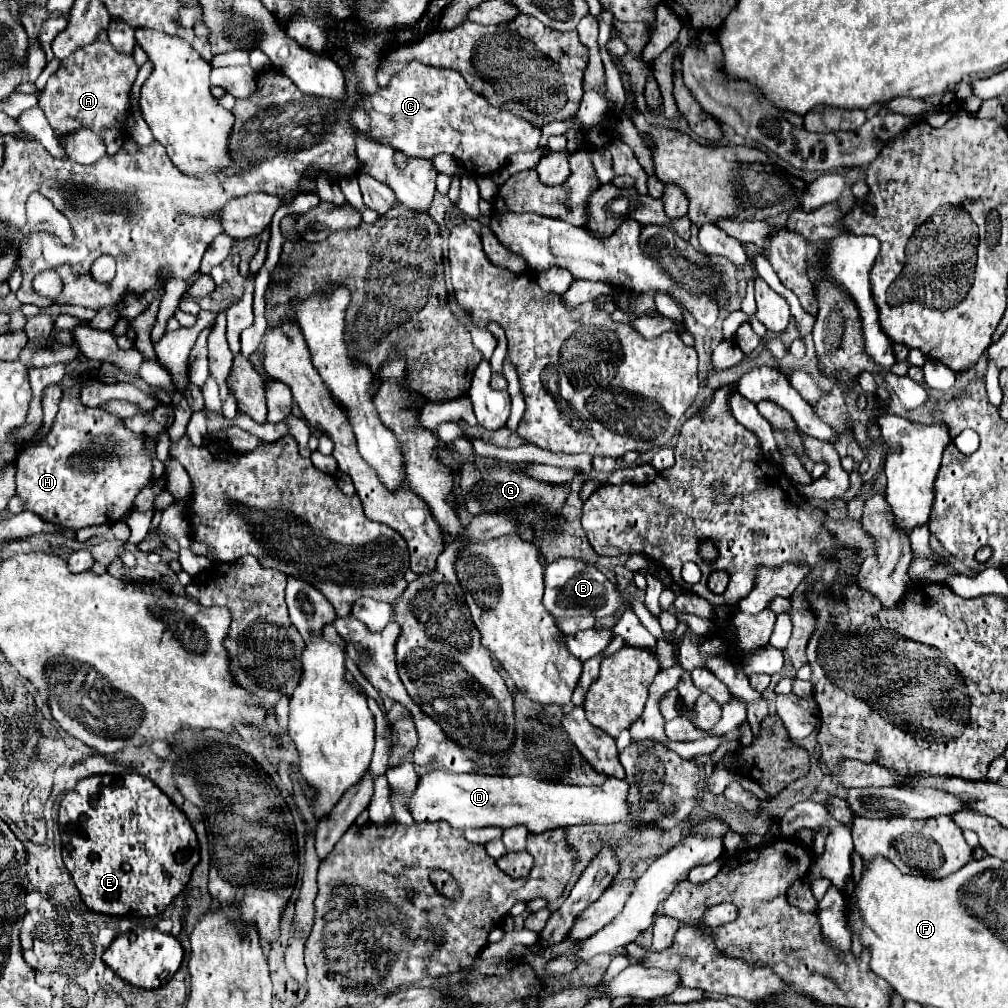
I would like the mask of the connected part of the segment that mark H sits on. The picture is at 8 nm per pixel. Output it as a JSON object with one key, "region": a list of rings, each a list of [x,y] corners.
{"region":[[[77,383],[63,391],[59,411],[49,433],[37,441],[27,443],[17,453],[17,495],[25,499],[29,511],[75,531],[91,525],[117,523],[133,511],[135,497],[153,481],[153,465],[145,449],[147,439],[149,435],[127,429],[121,417],[111,415],[99,407],[85,407],[81,403],[81,385]]]}

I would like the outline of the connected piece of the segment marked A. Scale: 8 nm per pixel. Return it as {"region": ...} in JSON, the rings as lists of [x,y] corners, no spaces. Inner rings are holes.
{"region":[[[91,43],[77,53],[65,57],[59,69],[47,79],[45,89],[39,93],[39,109],[45,113],[49,125],[55,131],[59,143],[63,143],[65,135],[77,129],[105,131],[105,129],[121,129],[127,123],[127,115],[131,111],[129,93],[133,81],[137,77],[137,63],[133,55],[125,55],[113,49],[111,43]]]}

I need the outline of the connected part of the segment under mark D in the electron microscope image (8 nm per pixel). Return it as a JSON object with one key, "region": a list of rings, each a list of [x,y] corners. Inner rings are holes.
{"region":[[[427,771],[419,777],[415,793],[405,803],[407,811],[417,823],[425,821],[447,821],[457,829],[477,829],[477,827],[501,827],[509,829],[515,825],[525,825],[531,833],[543,833],[557,827],[571,827],[581,823],[611,825],[621,821],[631,821],[633,813],[627,801],[629,783],[609,777],[599,787],[581,787],[539,781],[535,777],[507,777],[507,775],[481,775],[481,773],[445,773]]]}

